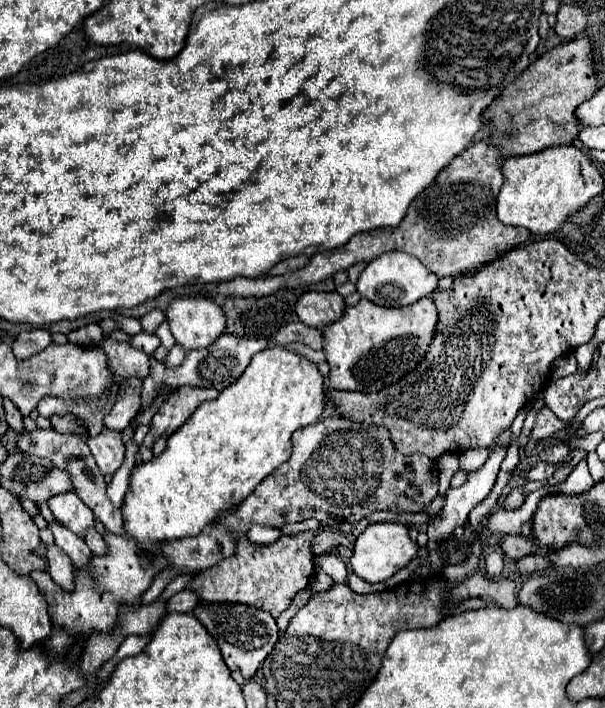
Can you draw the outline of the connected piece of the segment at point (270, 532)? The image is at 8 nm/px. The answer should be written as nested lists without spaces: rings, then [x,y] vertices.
[[[253,525],[247,533],[247,537],[251,539],[253,545],[271,545],[281,537],[281,529],[271,529],[271,527],[261,527],[261,525]]]

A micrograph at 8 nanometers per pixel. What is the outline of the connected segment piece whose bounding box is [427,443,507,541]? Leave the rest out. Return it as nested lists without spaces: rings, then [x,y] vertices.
[[[493,445],[489,451],[489,457],[485,461],[485,465],[473,473],[467,475],[467,481],[457,487],[457,489],[449,489],[447,497],[445,497],[445,505],[441,509],[441,517],[437,515],[435,523],[429,525],[427,535],[429,539],[435,541],[443,541],[447,537],[453,535],[453,529],[459,525],[467,523],[467,515],[471,513],[471,509],[483,501],[487,497],[487,493],[491,491],[491,487],[495,485],[501,461],[507,455],[507,445]]]

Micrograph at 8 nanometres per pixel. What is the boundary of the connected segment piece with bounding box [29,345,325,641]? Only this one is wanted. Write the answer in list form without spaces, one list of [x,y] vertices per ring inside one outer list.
[[[279,345],[267,347],[257,353],[241,379],[225,387],[217,399],[201,403],[189,421],[185,421],[169,439],[167,447],[159,457],[151,461],[137,463],[131,469],[129,493],[123,499],[123,529],[127,535],[115,535],[105,531],[103,539],[107,551],[103,555],[93,555],[83,571],[75,569],[75,587],[73,591],[61,589],[47,571],[35,571],[29,577],[39,587],[39,593],[49,605],[49,617],[55,627],[63,627],[69,635],[75,635],[77,641],[87,641],[93,631],[107,633],[117,627],[119,607],[139,607],[141,595],[151,587],[153,577],[167,567],[167,559],[159,553],[159,543],[193,537],[203,531],[209,523],[215,521],[223,511],[229,511],[233,505],[239,505],[253,489],[273,473],[281,463],[291,455],[291,435],[313,421],[319,419],[325,407],[325,379],[317,373],[317,365],[305,357],[299,357]]]

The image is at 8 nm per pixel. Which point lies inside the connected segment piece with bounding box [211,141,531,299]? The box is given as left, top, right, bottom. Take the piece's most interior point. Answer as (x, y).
(451, 227)

